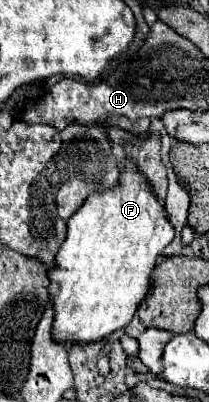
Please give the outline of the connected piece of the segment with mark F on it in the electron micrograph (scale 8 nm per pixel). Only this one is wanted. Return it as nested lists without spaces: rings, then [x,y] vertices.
[[[123,160],[117,186],[101,192],[91,192],[67,222],[67,238],[55,256],[55,268],[49,272],[49,300],[53,304],[53,338],[63,344],[93,344],[115,330],[127,328],[141,300],[151,288],[151,272],[163,254],[163,248],[173,240],[173,226],[167,218],[165,204],[155,196],[151,182],[141,174],[137,164]]]

